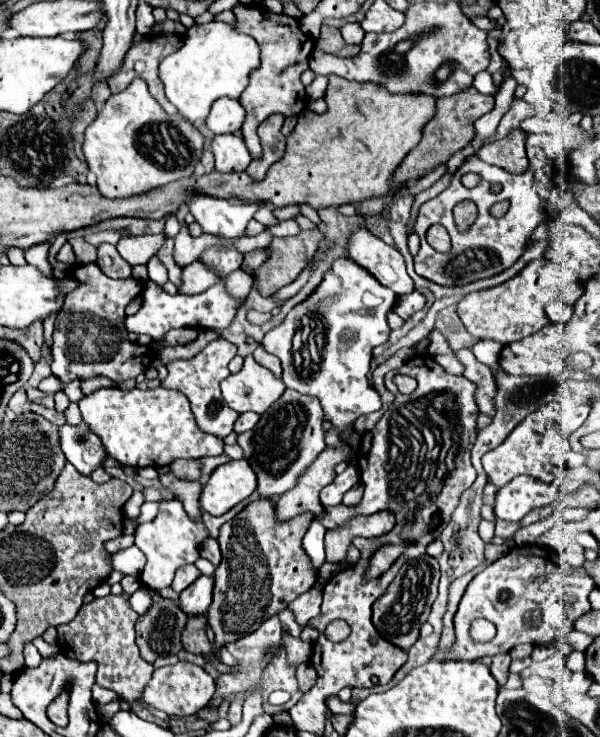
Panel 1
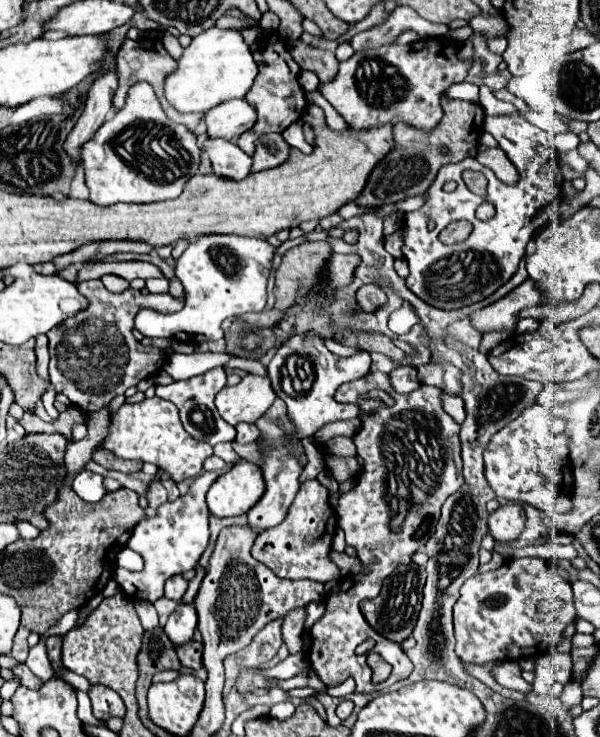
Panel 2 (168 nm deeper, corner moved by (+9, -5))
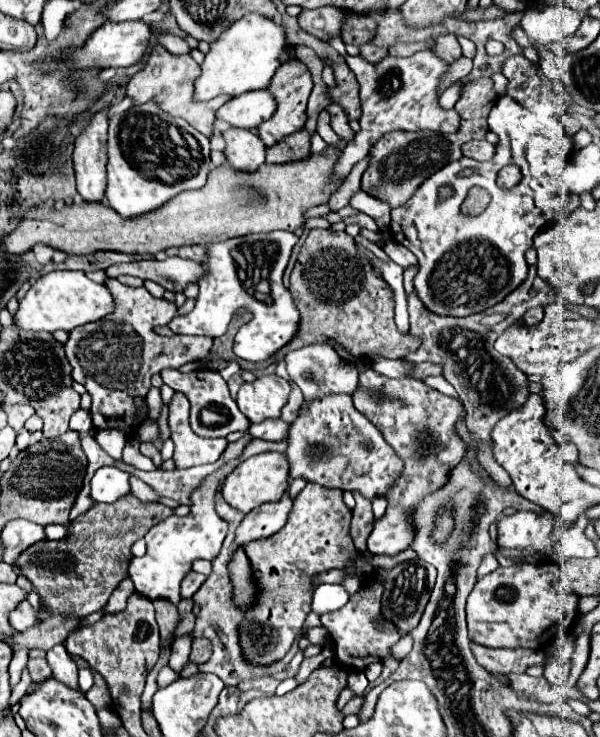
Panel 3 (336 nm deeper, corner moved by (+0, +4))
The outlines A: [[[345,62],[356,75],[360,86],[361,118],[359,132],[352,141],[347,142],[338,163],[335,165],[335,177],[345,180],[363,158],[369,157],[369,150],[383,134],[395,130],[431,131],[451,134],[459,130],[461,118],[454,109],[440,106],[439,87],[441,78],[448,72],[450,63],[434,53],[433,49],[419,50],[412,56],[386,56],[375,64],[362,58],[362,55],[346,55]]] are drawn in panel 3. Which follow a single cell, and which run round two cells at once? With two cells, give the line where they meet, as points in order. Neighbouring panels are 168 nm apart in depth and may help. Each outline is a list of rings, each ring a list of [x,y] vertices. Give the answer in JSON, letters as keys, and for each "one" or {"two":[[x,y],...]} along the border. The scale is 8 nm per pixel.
{"A":"one"}

